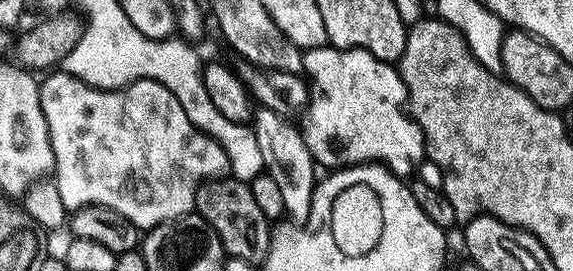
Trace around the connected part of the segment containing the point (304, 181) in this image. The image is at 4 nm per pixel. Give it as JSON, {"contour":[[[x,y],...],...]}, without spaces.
{"contour":[[[264,108],[252,111],[251,125],[255,134],[255,144],[259,144],[259,153],[263,156],[264,173],[269,174],[271,180],[275,180],[275,185],[279,187],[279,193],[283,196],[285,218],[293,224],[304,224],[309,219],[313,188],[319,178],[313,157],[305,143],[304,133],[298,127],[296,130],[290,119]]]}

